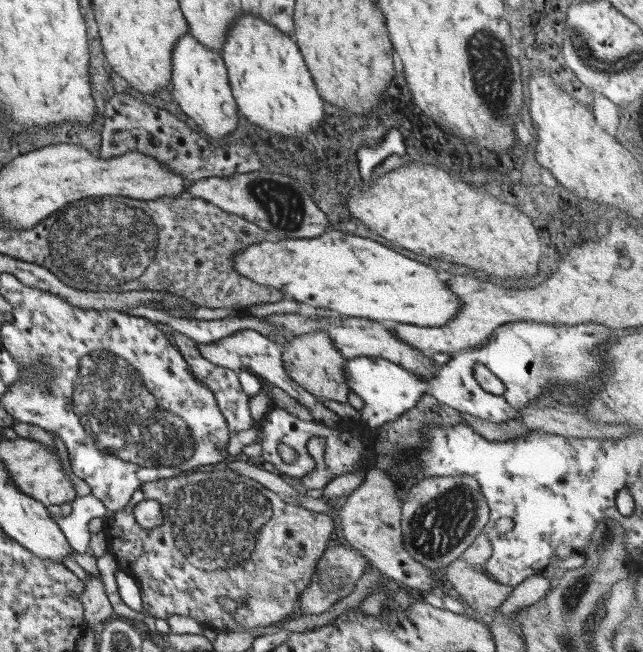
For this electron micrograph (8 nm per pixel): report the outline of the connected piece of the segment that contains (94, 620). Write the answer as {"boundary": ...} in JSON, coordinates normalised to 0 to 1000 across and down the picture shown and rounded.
{"boundary":[[[135,880],[131,908],[115,916],[129,928],[129,943],[134,965],[154,965],[160,956],[177,946],[176,933],[165,913],[165,905],[157,888]]]}

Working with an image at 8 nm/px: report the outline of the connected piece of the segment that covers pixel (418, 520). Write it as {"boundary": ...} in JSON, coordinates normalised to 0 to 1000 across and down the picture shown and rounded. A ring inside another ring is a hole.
{"boundary":[[[731,727],[712,730],[669,730],[642,744],[635,755],[628,756],[628,768],[624,773],[622,805],[628,840],[631,848],[650,863],[659,867],[666,876],[678,879],[692,874],[700,863],[719,853],[737,828],[747,821],[756,804],[762,801],[762,781],[756,765],[747,752],[747,741]]]}

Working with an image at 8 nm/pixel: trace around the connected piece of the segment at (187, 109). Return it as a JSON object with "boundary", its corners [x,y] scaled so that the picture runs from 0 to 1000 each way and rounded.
{"boundary":[[[294,49],[281,55],[267,78],[269,153],[280,163],[289,179],[299,181],[302,190],[328,213],[348,213],[351,206],[367,199],[372,170],[364,153],[353,106],[344,81],[308,66]]]}

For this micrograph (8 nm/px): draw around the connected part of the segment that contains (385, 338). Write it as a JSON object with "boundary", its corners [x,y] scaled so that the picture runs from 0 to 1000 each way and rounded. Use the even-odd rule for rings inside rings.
{"boundary":[[[467,480],[448,482],[428,482],[415,486],[415,491],[428,500],[440,500],[443,506],[454,514],[454,518],[463,518],[470,514],[485,511],[487,506],[502,506],[518,529],[529,538],[532,546],[541,551],[551,548],[594,548],[596,551],[607,552],[613,558],[636,567],[653,580],[661,581],[680,575],[683,560],[677,558],[669,546],[664,546],[655,537],[625,525],[610,503],[597,500],[575,489],[561,489],[554,486],[540,486],[538,483],[521,482],[519,486],[495,486],[467,483]]]}

